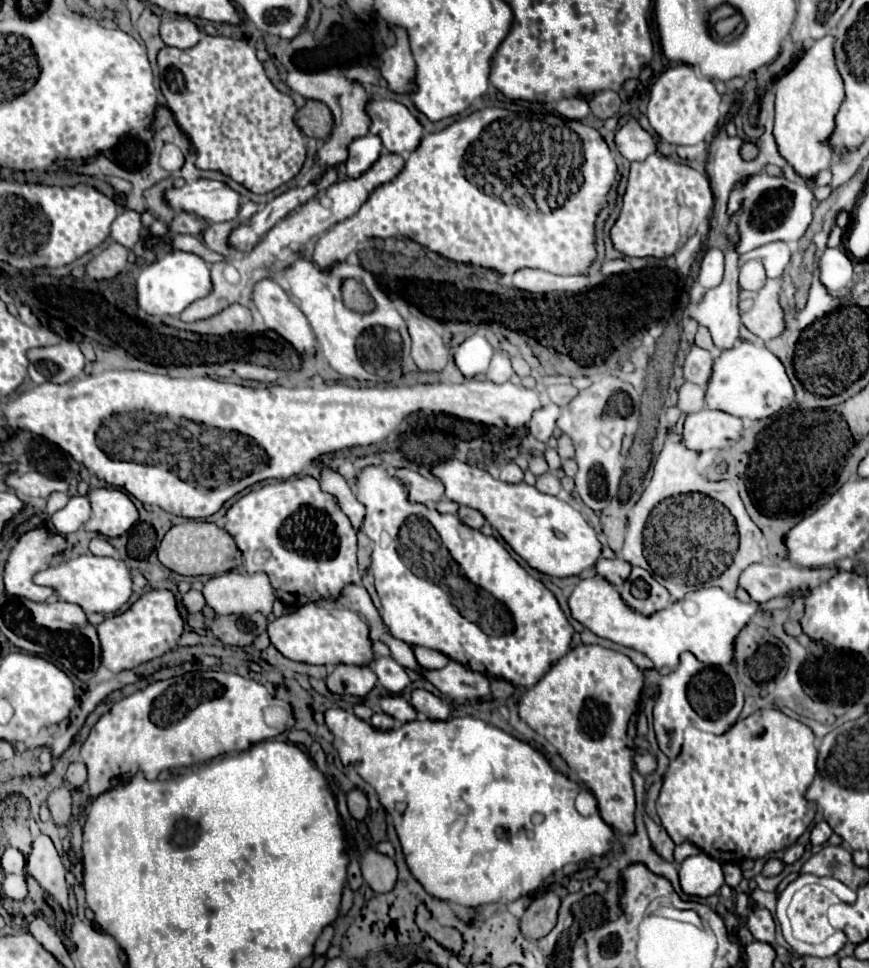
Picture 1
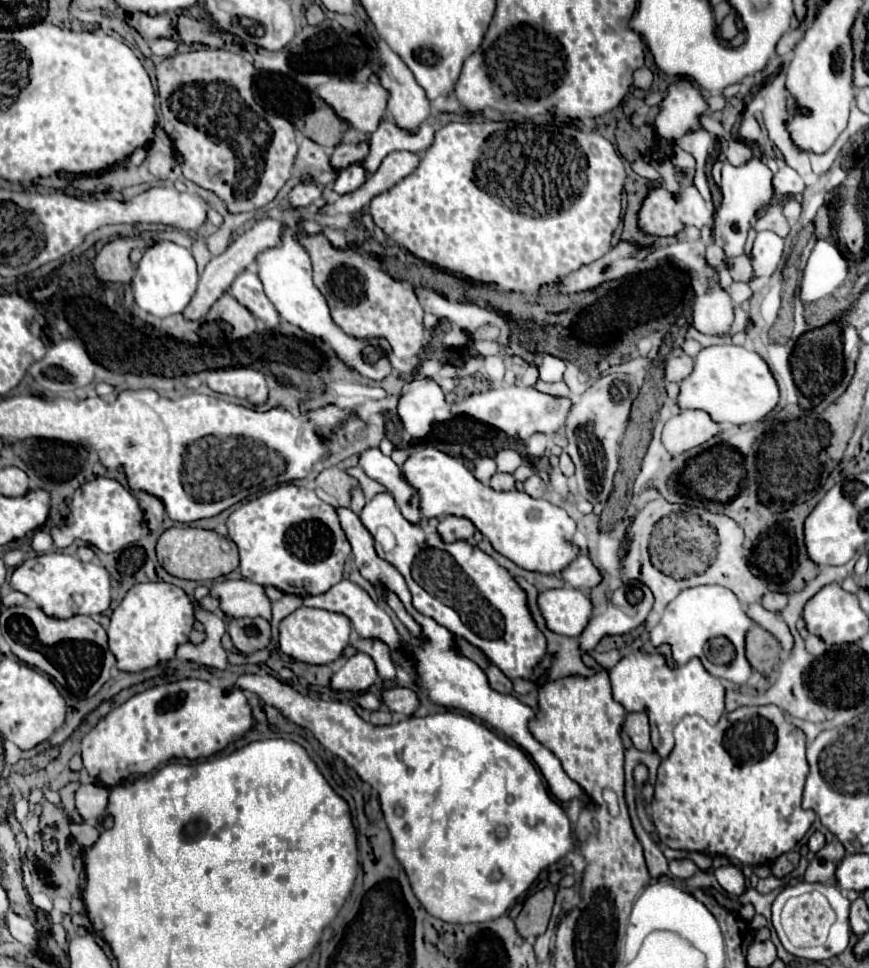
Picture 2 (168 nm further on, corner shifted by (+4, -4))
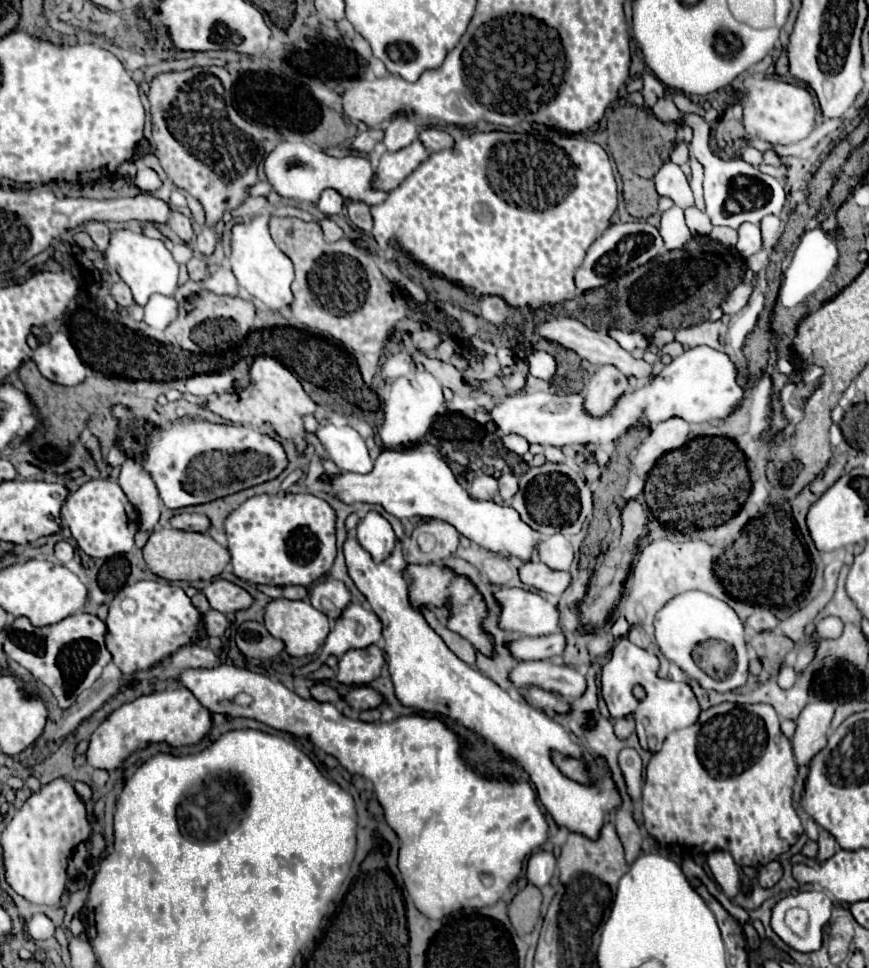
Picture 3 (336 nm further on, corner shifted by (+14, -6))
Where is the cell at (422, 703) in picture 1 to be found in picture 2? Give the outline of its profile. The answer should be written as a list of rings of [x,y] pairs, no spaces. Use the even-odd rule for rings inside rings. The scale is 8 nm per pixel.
[[[400,686],[382,690],[380,700],[382,700],[382,706],[386,706],[390,712],[402,712],[406,716],[412,716],[412,712],[418,708],[416,694],[408,688],[400,688]]]

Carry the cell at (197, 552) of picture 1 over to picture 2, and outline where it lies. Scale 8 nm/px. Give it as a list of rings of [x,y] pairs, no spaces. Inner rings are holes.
[[[176,526],[164,530],[164,534],[158,538],[156,544],[156,556],[168,574],[186,580],[214,580],[236,570],[240,564],[238,548],[232,540],[212,530],[200,530],[190,526]]]

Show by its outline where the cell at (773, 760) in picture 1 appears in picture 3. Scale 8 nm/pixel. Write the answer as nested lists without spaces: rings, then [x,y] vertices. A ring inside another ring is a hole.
[[[732,702],[712,706],[702,710],[696,724],[670,732],[662,750],[650,758],[642,790],[644,828],[672,854],[686,856],[694,852],[708,854],[714,850],[726,850],[738,866],[760,868],[788,852],[804,832],[800,816],[792,804],[796,772],[798,764],[794,760],[792,744],[782,734],[778,714],[772,706]]]

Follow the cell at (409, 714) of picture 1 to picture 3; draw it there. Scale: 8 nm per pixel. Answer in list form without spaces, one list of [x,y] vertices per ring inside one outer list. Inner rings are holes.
[[[316,684],[316,686],[312,686],[312,696],[318,700],[318,702],[340,702],[340,694],[338,694],[338,690],[336,688],[332,688],[332,686],[328,686],[328,684]]]

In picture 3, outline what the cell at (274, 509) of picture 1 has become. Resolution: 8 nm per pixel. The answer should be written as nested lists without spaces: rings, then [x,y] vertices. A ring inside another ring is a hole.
[[[260,494],[248,498],[224,522],[234,574],[252,584],[312,586],[332,568],[336,558],[334,518],[330,504],[312,494]]]

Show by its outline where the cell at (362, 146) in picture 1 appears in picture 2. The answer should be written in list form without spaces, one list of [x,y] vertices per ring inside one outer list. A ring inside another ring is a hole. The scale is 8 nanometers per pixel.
[[[356,162],[356,164],[352,164],[352,166],[348,166],[346,170],[340,172],[340,176],[338,176],[336,184],[334,184],[334,192],[340,194],[340,196],[350,194],[350,192],[354,192],[356,188],[360,188],[360,186],[364,184],[364,180],[366,180],[364,168]]]

